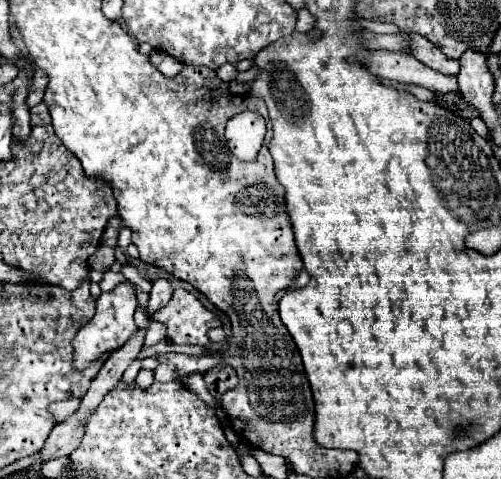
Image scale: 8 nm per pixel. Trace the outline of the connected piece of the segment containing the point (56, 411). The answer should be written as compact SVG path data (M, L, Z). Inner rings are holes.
M68 399L68 401L58 401L58 403L52 403L50 405L50 411L54 415L54 419L60 423L64 421L68 415L72 415L80 405L80 399Z

